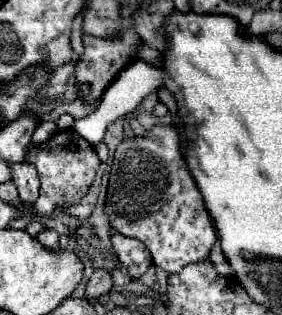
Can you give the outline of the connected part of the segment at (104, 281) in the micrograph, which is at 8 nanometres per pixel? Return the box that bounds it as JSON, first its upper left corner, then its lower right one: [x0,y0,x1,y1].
[86,270,114,298]

